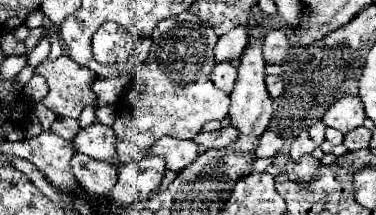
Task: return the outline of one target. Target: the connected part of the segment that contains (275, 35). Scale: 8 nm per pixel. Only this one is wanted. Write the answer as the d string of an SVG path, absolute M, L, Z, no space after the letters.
M280 29L268 31L268 35L266 35L266 39L264 39L264 45L262 45L262 51L264 51L266 63L280 65L280 63L288 61L290 45L288 45L286 35L284 35Z

